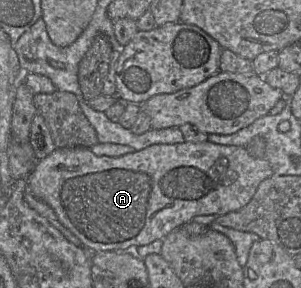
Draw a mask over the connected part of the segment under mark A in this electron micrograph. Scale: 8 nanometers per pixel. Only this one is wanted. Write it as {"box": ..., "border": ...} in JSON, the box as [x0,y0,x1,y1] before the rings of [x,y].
{"box":[27,142,274,252],"border":[[[188,142],[178,144],[156,144],[148,146],[140,151],[135,151],[119,157],[96,156],[89,148],[59,148],[38,161],[35,169],[27,178],[28,190],[39,200],[49,205],[62,224],[67,227],[82,242],[84,248],[90,252],[103,251],[128,251],[131,247],[138,247],[163,239],[173,230],[180,228],[185,223],[193,221],[193,218],[201,215],[224,215],[243,208],[252,199],[258,185],[266,178],[274,174],[269,162],[264,158],[251,156],[245,147],[233,145],[220,145],[210,142]]]}

